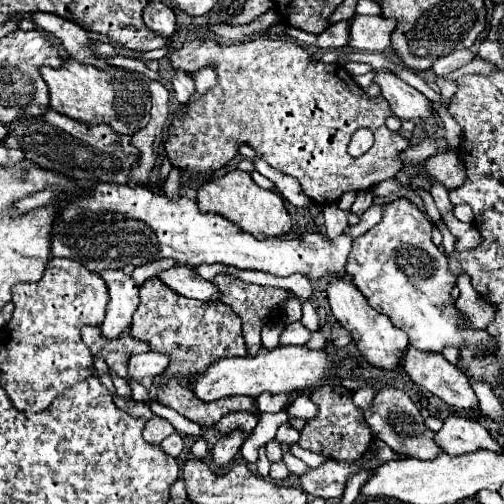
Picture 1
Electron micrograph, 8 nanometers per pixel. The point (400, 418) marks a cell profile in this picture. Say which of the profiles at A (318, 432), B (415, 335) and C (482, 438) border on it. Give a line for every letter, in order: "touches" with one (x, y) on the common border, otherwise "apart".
A: touches (367, 423)
B: apart
C: touches (437, 444)

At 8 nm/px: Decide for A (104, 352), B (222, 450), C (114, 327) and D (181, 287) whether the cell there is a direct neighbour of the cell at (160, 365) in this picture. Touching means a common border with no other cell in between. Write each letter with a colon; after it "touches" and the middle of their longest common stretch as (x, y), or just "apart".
A: touches (130, 357)
B: apart
C: apart
D: apart

